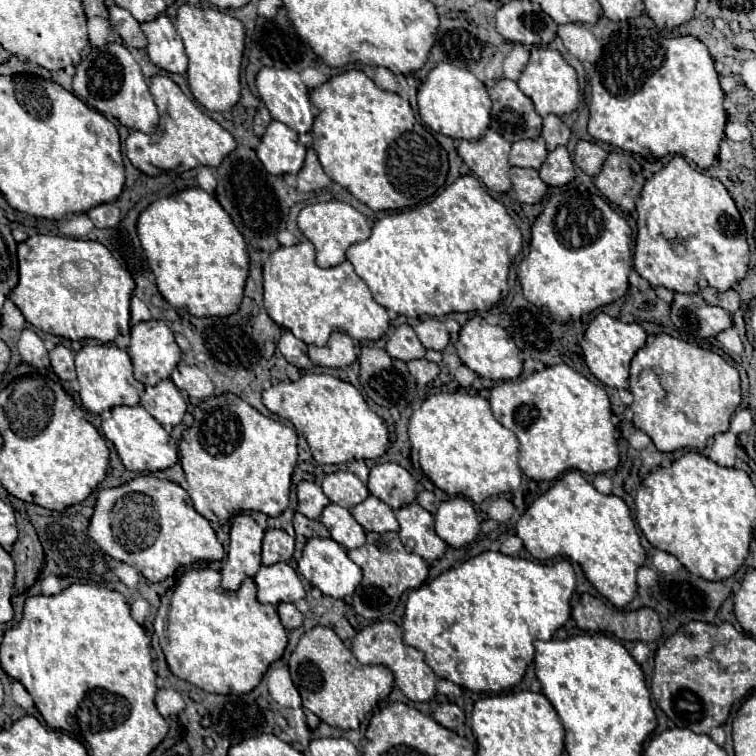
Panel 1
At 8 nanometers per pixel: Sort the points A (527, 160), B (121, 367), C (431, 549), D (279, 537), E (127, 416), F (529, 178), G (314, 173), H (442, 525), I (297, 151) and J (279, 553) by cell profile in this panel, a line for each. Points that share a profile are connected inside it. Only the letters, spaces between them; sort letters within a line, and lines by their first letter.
A
B
C
D J
E
F
G
H
I

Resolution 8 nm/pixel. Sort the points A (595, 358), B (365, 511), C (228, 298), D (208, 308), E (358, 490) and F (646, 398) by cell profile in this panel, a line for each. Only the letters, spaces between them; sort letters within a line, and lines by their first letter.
A
B
C D
E
F

